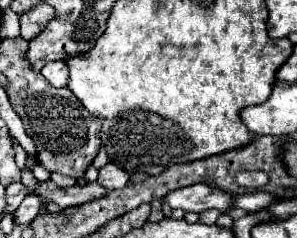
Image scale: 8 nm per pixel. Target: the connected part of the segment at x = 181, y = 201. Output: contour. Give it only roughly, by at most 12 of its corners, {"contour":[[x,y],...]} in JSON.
{"contour":[[204,183],[174,189],[160,201],[202,213],[232,209],[230,193]]}

